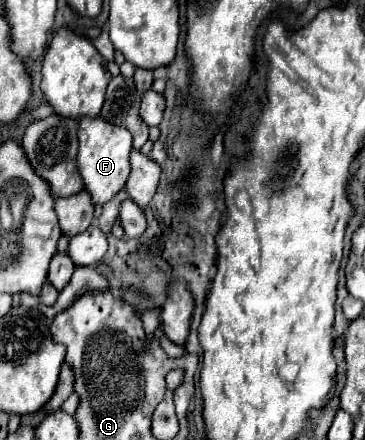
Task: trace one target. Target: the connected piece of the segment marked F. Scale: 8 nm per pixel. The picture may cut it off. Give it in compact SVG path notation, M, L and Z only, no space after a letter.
M82 117L78 121L78 141L80 147L76 167L82 175L84 189L92 195L94 205L104 205L126 185L126 179L130 175L128 155L132 151L132 135L126 127L112 125L102 117Z

